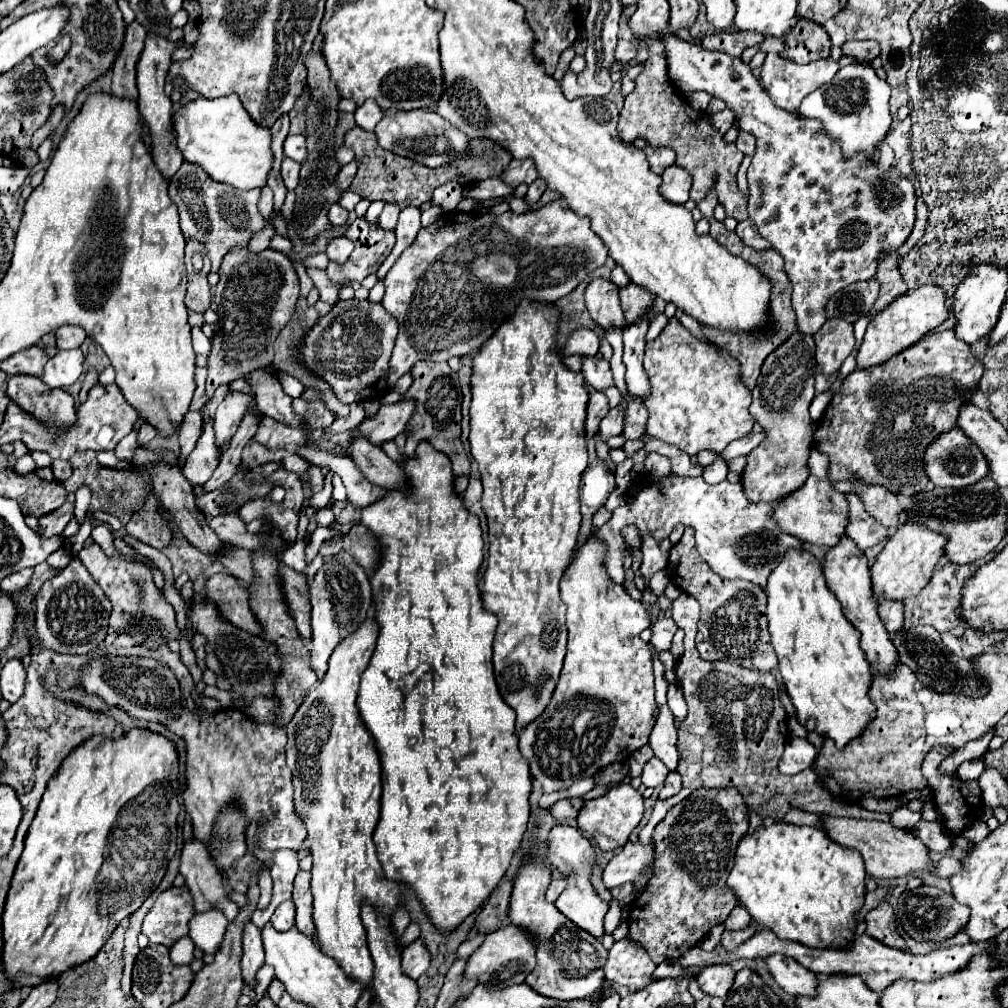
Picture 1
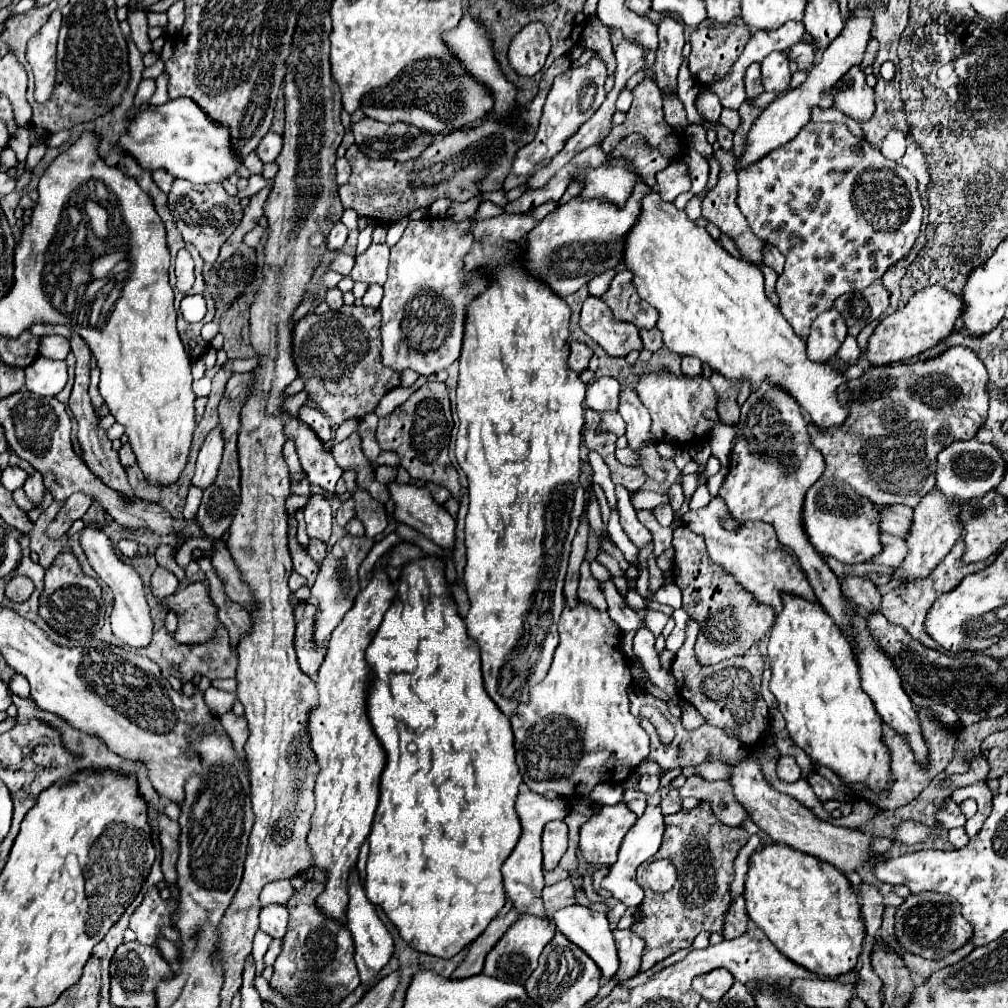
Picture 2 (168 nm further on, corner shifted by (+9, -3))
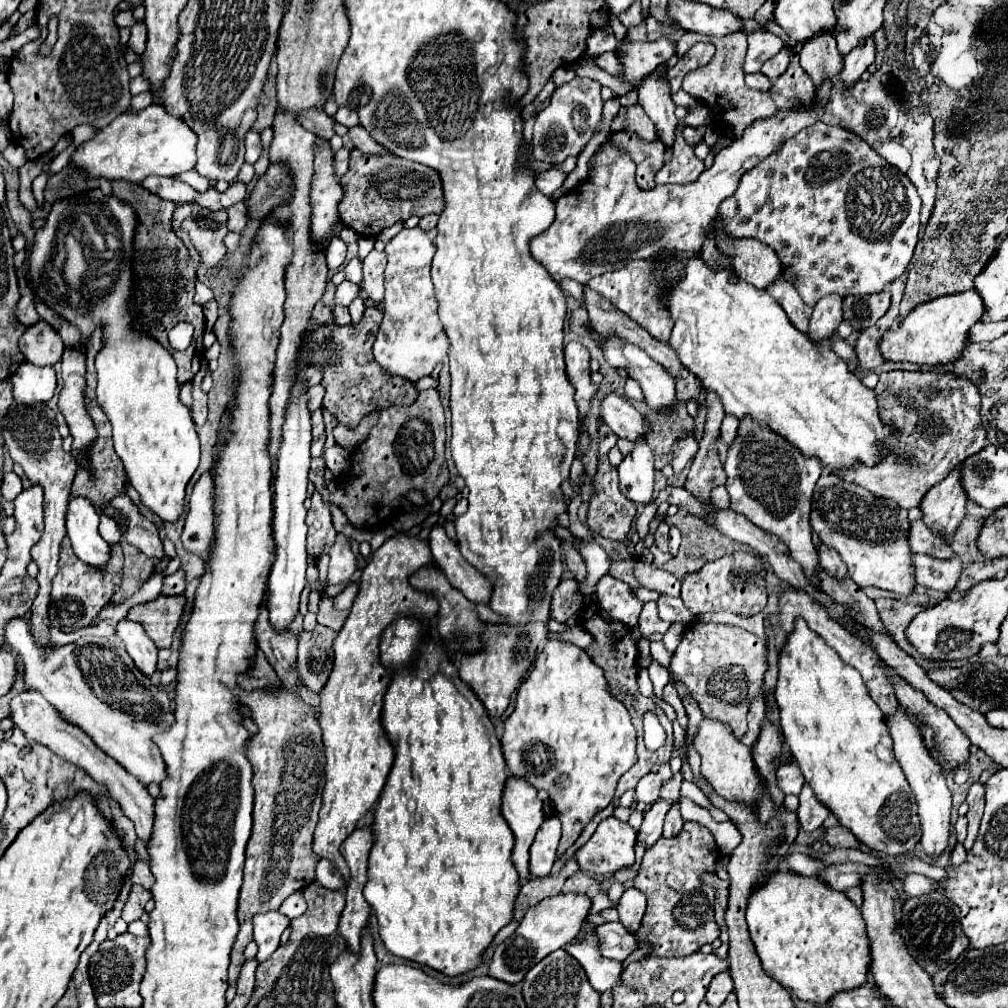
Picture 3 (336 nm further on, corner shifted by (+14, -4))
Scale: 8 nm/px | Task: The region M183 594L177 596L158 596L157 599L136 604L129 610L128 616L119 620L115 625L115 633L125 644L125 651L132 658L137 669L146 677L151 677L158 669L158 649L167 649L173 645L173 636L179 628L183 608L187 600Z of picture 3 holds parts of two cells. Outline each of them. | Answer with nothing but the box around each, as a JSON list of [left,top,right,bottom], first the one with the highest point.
[[128,594,187,649],[114,617,158,677]]

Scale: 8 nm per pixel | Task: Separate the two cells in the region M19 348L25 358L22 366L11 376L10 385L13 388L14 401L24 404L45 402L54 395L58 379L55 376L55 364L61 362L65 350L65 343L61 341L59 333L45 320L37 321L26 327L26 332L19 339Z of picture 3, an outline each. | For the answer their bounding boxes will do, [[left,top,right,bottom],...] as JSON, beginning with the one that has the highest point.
[[19,319,65,367],[11,361,58,404]]

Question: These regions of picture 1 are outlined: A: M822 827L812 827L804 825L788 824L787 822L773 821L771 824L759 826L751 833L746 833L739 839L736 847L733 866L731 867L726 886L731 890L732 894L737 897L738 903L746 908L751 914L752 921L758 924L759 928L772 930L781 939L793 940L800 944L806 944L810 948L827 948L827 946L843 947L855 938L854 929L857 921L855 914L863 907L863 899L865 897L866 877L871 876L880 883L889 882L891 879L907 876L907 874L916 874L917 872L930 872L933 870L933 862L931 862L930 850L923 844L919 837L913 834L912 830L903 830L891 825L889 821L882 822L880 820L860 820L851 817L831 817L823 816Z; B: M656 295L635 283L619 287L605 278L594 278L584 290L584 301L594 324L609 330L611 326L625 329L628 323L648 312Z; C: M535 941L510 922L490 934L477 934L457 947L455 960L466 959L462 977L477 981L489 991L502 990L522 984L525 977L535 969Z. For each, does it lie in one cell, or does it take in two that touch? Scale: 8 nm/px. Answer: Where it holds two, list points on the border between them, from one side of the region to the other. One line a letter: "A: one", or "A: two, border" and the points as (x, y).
A: two, border (823, 826), (824, 831), (832, 839), (858, 851), (867, 875)
B: two, border (620, 287), (617, 295), (619, 304), (623, 318), (628, 322)
C: two, border (485, 935), (480, 944), (466, 959)

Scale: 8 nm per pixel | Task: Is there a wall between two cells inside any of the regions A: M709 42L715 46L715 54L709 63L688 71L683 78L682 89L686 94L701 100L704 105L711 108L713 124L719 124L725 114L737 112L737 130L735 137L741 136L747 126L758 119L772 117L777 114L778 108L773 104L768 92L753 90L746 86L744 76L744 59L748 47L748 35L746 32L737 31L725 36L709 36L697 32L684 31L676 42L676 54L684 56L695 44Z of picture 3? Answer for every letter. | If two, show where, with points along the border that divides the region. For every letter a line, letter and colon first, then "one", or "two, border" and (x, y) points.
A: one

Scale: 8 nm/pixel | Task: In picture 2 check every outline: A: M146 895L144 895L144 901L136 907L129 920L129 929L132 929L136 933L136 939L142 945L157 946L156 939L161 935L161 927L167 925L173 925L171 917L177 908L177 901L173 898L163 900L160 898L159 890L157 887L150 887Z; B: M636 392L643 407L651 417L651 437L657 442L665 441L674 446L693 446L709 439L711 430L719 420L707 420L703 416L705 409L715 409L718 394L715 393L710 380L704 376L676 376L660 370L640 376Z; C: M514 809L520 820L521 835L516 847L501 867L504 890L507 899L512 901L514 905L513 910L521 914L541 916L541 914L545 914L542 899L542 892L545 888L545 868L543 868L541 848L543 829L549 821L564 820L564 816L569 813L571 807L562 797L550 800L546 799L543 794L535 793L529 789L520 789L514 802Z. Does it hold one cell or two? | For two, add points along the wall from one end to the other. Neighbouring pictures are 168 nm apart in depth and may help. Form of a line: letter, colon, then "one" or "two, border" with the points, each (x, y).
A: one
B: one
C: one

